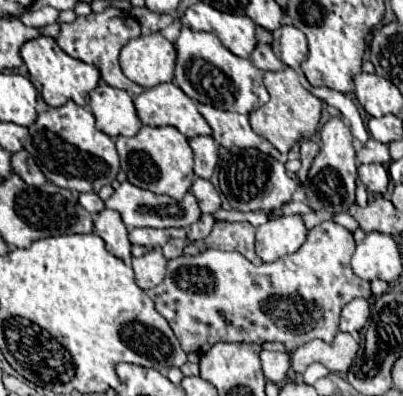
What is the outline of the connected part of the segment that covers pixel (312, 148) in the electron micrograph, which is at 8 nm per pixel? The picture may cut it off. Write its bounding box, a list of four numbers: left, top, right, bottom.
[297,140,319,184]

